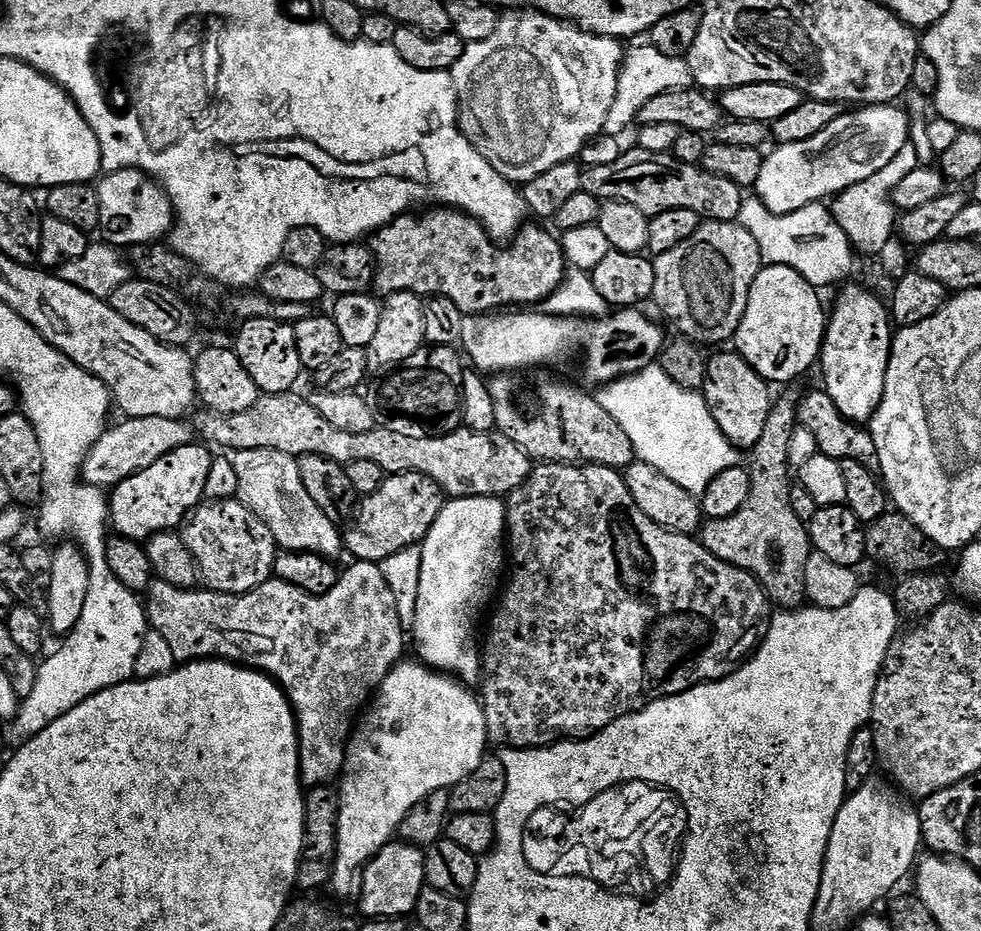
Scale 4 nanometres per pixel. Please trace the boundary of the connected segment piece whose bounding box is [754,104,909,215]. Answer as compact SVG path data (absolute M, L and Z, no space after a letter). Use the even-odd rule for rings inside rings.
M887 104L860 106L855 110L845 111L834 122L830 122L830 126L822 130L822 134L814 134L814 138L806 138L806 142L773 147L773 152L769 151L765 155L762 174L758 174L758 182L754 189L759 203L776 215L794 214L796 210L801 210L804 206L835 198L856 183L864 182L872 174L878 174L909 143L908 113L897 108Z

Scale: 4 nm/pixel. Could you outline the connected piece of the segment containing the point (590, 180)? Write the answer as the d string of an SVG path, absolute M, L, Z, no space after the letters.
M639 146L633 147L633 152L632 149L625 150L618 162L584 168L582 192L594 194L594 198L602 202L630 202L630 206L642 210L642 214L650 218L666 210L694 210L705 221L725 222L738 220L746 197L737 184L730 182L730 178L718 178L718 174L710 174L698 164L687 164L667 152L650 154Z

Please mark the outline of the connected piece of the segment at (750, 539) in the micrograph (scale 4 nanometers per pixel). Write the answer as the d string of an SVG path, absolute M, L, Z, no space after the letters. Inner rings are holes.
M784 390L784 392L775 397L772 409L770 410L770 418L766 418L766 426L762 433L762 438L758 438L756 445L747 453L746 456L746 467L750 474L750 498L746 498L746 506L742 506L742 510L738 510L738 514L734 514L730 518L718 518L717 520L708 520L707 523L701 527L698 533L698 539L701 544L704 545L706 550L710 550L710 554L714 554L714 558L722 558L722 562L730 562L730 566L735 568L741 568L749 572L752 577L757 580L760 585L764 588L764 593L768 596L769 601L773 605L779 606L784 610L795 610L805 603L806 600L806 562L813 554L813 546L811 540L808 538L808 529L798 518L798 514L794 514L794 509L790 506L790 490L792 489L794 480L793 477L788 477L790 473L790 465L788 463L789 452L790 452L790 434L794 434L794 430L798 427L798 421L796 419L796 410L800 407L801 393L788 392L792 390Z

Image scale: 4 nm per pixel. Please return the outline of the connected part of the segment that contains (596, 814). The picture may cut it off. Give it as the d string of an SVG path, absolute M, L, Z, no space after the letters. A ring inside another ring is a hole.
M638 778L630 780L618 780L604 790L596 792L592 798L584 802L570 802L568 798L562 798L560 802L542 806L542 810L532 812L534 816L530 824L524 830L524 858L526 862L536 870L548 870L554 866L562 852L564 840L576 840L578 844L584 842L590 848L598 850L608 842L620 838L620 806L622 806L622 838L630 836L630 832L636 830L638 822L646 820L648 816L656 814L664 804L668 804L668 812L672 812L672 798L668 794L660 794L656 790L650 790L638 782ZM590 836L590 842L588 842Z

